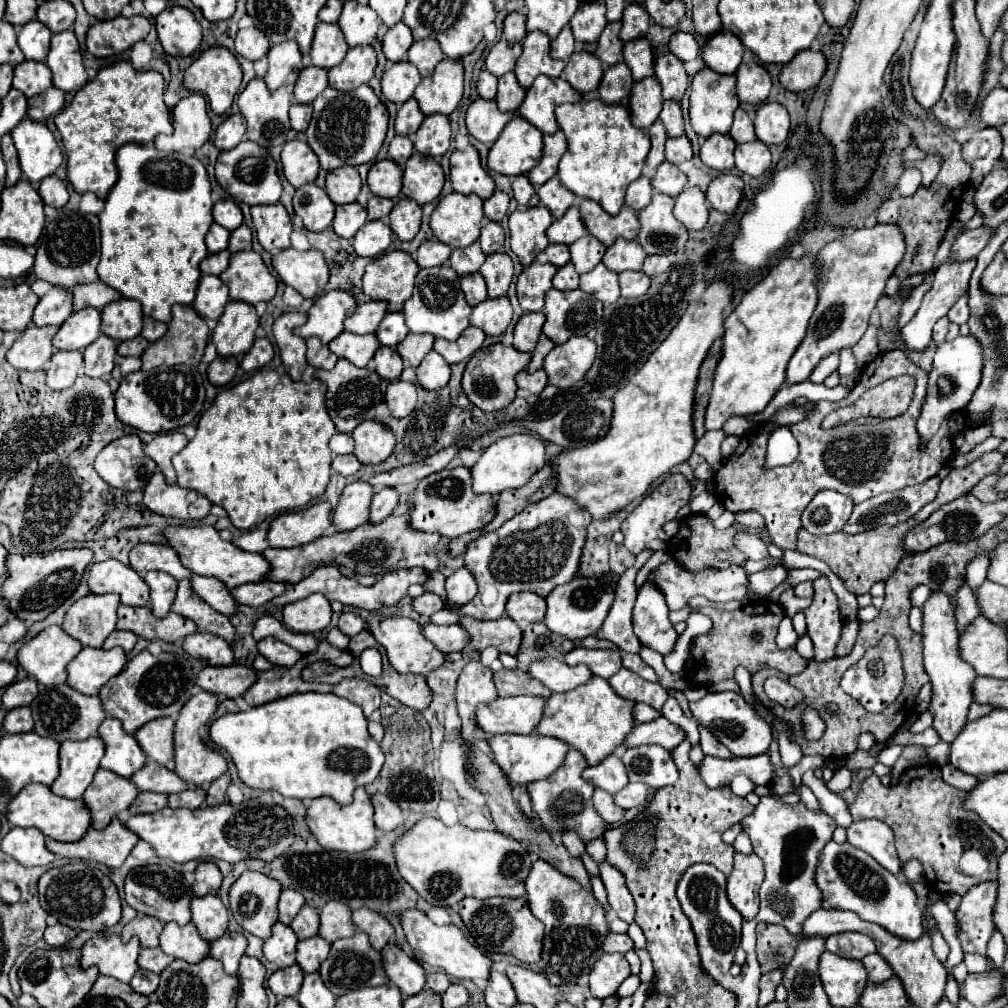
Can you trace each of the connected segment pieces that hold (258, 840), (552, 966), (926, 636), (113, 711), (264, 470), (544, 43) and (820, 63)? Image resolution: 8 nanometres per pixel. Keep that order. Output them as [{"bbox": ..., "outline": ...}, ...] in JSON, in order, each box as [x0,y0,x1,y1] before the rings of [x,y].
[{"bbox":[124,799,294,863],"outline":[[[262,799],[200,809],[164,807],[158,813],[132,815],[124,821],[124,825],[136,833],[138,839],[150,843],[158,857],[174,863],[186,863],[190,859],[224,859],[228,863],[236,863],[248,857],[272,861],[272,857],[278,857],[284,849],[288,849],[288,845],[292,845],[294,837],[292,817],[284,811],[284,807],[262,803]]]},{"bbox":[526,859,606,987],"outline":[[[538,859],[526,879],[528,907],[544,923],[544,945],[542,959],[538,963],[542,975],[556,987],[570,985],[578,977],[590,973],[592,965],[602,953],[606,937],[606,917],[600,903],[590,891],[576,885],[570,877],[564,877],[558,869],[552,869],[546,861]]]},{"bbox":[922,591,976,743],"outline":[[[932,591],[932,595],[928,597],[928,601],[922,607],[922,613],[924,613],[924,625],[922,625],[924,669],[932,683],[932,701],[930,701],[928,711],[934,717],[932,727],[938,731],[940,739],[946,743],[952,743],[952,737],[956,737],[956,733],[960,733],[960,729],[966,723],[968,707],[972,703],[972,689],[968,689],[968,685],[976,679],[976,673],[968,663],[964,663],[964,661],[960,661],[960,657],[956,657],[958,629],[956,629],[954,605],[952,605],[950,597],[946,593]]]},{"bbox":[98,651,196,735],"outline":[[[142,651],[124,665],[122,673],[112,677],[100,689],[98,697],[104,705],[106,715],[120,719],[122,729],[134,735],[142,725],[146,725],[152,719],[178,715],[184,703],[192,697],[194,685],[196,685],[194,673],[186,655],[172,655],[172,653],[152,655],[150,651]]]},{"bbox":[172,369,336,529],"outline":[[[260,369],[238,385],[222,389],[210,409],[202,413],[196,437],[172,459],[178,475],[176,483],[180,487],[192,485],[186,489],[194,489],[214,505],[224,507],[234,527],[250,529],[280,511],[304,507],[308,501],[324,493],[332,463],[328,441],[334,433],[336,427],[328,417],[326,389],[322,381],[292,381],[288,375],[280,375],[278,371]]]},{"bbox":[514,31,566,89],"outline":[[[540,31],[528,33],[522,47],[524,47],[524,51],[520,55],[520,61],[516,63],[514,73],[516,73],[518,83],[524,89],[528,89],[534,83],[534,79],[542,73],[552,79],[562,75],[562,69],[566,63],[550,57],[550,39],[544,37],[544,33],[540,33]]]},{"bbox":[780,49,826,91],"outline":[[[804,49],[786,63],[780,71],[780,83],[788,91],[808,91],[814,89],[826,71],[826,57],[822,51]]]}]

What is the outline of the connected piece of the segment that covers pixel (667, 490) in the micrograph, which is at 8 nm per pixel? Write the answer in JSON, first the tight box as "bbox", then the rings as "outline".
{"bbox":[620,473,690,555],"outline":[[[682,473],[666,477],[652,493],[648,493],[644,497],[644,501],[622,523],[620,531],[624,533],[624,547],[634,555],[638,555],[644,549],[652,549],[652,551],[666,549],[669,538],[662,531],[662,525],[676,519],[678,509],[684,507],[688,501],[690,501],[690,483],[688,483],[688,479]]]}

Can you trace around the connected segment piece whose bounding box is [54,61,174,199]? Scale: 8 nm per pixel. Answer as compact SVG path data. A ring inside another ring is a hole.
M118 61L100 69L96 79L88 81L74 95L72 103L56 115L54 123L62 135L62 145L68 157L68 165L66 165L68 181L72 183L76 193L94 193L96 197L106 199L106 195L110 193L110 189L118 179L118 169L114 163L116 151L126 143L146 145L152 143L156 135L160 133L170 135L174 131L170 123L170 109L166 107L162 97L164 97L164 79L158 71L136 71L130 61Z

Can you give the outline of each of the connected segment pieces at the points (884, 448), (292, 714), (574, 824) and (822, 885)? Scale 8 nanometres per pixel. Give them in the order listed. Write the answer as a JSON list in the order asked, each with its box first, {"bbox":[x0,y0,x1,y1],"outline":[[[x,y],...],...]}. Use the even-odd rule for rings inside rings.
[{"bbox":[714,349,954,549],"outline":[[[902,349],[880,353],[870,365],[862,369],[858,385],[844,401],[818,401],[814,413],[790,427],[800,445],[800,455],[792,465],[764,469],[766,437],[762,435],[762,427],[756,433],[744,435],[732,457],[726,459],[726,463],[714,475],[718,499],[722,501],[724,509],[732,513],[758,511],[766,521],[774,545],[778,543],[778,547],[796,549],[797,533],[802,527],[802,511],[818,491],[836,489],[840,493],[848,493],[854,503],[862,503],[884,491],[898,491],[910,485],[924,483],[926,479],[934,477],[944,467],[944,463],[948,465],[954,455],[948,423],[940,427],[940,433],[934,437],[934,441],[928,443],[928,449],[920,449],[920,437],[916,437],[916,417],[920,415],[920,405],[924,401],[926,381],[926,371],[914,365]],[[898,375],[914,375],[916,379],[914,399],[906,413],[886,421],[876,421],[872,417],[856,419],[846,425],[838,425],[830,431],[824,431],[820,427],[826,413],[854,403],[872,385],[878,385]]]},{"bbox":[210,693,384,805],"outline":[[[298,693],[248,711],[222,715],[210,725],[210,739],[232,757],[244,785],[260,791],[276,791],[294,799],[316,799],[328,795],[336,803],[348,805],[354,789],[372,783],[384,763],[384,753],[378,743],[372,741],[362,709],[336,695],[322,693]]]},{"bbox":[526,749,608,843],"outline":[[[568,749],[564,763],[556,769],[556,773],[552,773],[546,779],[526,785],[530,801],[532,801],[532,809],[550,835],[554,831],[576,831],[576,835],[584,843],[588,843],[592,839],[602,837],[602,833],[608,829],[608,823],[600,821],[600,817],[596,817],[596,811],[592,809],[592,789],[594,787],[582,779],[584,769],[586,769],[584,755],[576,753],[576,749]]]},{"bbox":[814,841,924,941],"outline":[[[830,841],[822,849],[818,867],[814,871],[814,881],[822,891],[824,909],[854,911],[860,915],[860,919],[876,923],[904,941],[916,941],[924,933],[922,909],[918,907],[914,889],[904,879],[892,875],[888,869],[876,863],[866,851],[860,851],[850,843],[838,845]]]}]

